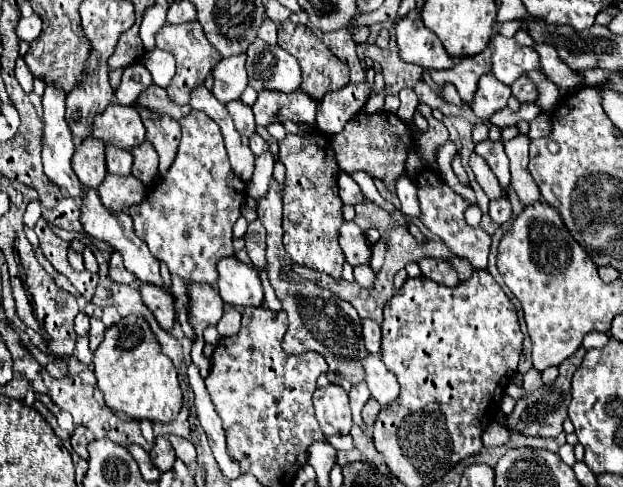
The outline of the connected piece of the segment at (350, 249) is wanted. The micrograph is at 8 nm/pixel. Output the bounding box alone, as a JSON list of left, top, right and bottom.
[339,221,371,267]

